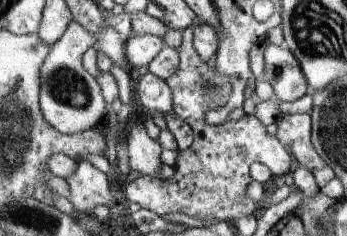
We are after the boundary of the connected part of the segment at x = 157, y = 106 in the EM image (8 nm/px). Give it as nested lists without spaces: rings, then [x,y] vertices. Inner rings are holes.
[[[150,71],[138,79],[137,93],[142,108],[164,114],[174,110],[171,85]]]

